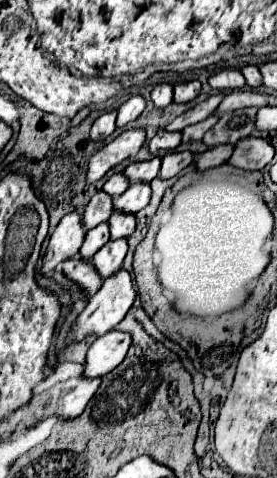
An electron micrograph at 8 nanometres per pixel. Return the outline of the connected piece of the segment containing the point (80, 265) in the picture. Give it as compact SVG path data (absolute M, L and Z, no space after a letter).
M78 255L72 257L72 261L64 261L60 265L60 271L72 283L76 283L86 297L92 297L100 289L100 285L102 285L100 277L96 277L96 269L92 269L92 263L90 261L80 261Z

